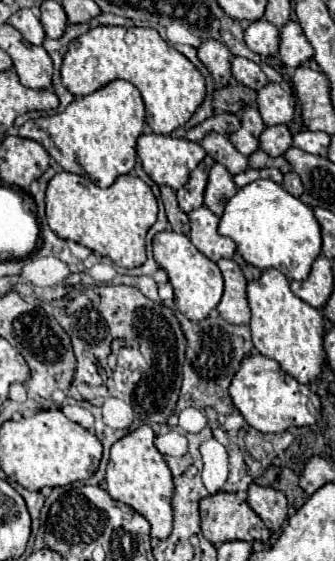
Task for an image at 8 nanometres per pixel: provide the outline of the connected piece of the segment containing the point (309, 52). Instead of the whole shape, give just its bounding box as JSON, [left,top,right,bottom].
[280,21,314,69]

